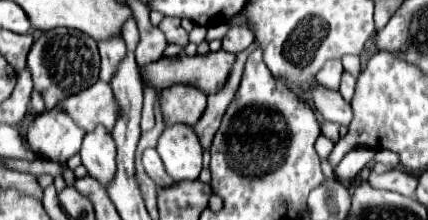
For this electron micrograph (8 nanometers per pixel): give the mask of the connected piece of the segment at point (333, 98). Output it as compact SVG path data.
M317 83L311 91L311 99L315 103L315 109L327 119L327 121L333 121L333 123L339 123L339 125L347 125L351 123L351 105L341 97L339 91L331 91L327 87L323 87L321 83Z

